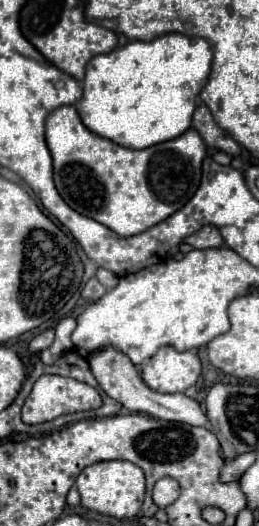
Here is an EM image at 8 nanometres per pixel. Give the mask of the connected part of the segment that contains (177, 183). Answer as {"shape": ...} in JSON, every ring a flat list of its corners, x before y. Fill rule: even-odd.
{"shape":[[61,106,49,114,49,128,45,124,45,140,53,156,53,178,61,198,75,212,83,212,83,216,97,220,99,224,107,226,109,230,113,230,123,238,141,234,147,228,169,218,173,212,177,212,191,200,201,182,201,162,205,156,205,142,193,128,189,128,175,140,161,142,145,150,131,150,89,132,81,124,81,118,73,106]]}

